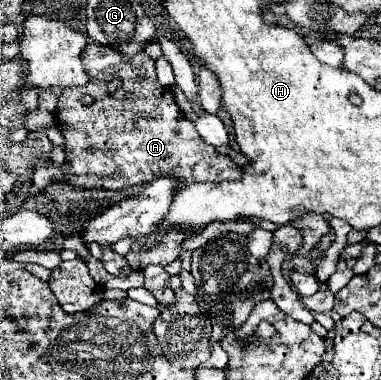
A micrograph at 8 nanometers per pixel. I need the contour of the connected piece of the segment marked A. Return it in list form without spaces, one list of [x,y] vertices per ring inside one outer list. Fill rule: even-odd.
[[[88,43],[84,47],[84,67],[88,69],[90,81],[84,87],[68,87],[62,91],[58,101],[56,123],[64,135],[66,147],[66,183],[74,189],[122,189],[132,185],[142,185],[154,177],[180,177],[184,183],[220,183],[234,181],[242,177],[242,167],[238,167],[228,155],[220,155],[212,145],[200,141],[192,121],[188,121],[174,101],[174,93],[160,85],[154,69],[154,59],[144,51],[132,59],[120,55],[108,45]],[[112,79],[120,79],[122,87],[112,95],[106,93],[106,87]],[[82,95],[90,95],[94,103],[84,107],[80,103]]]

